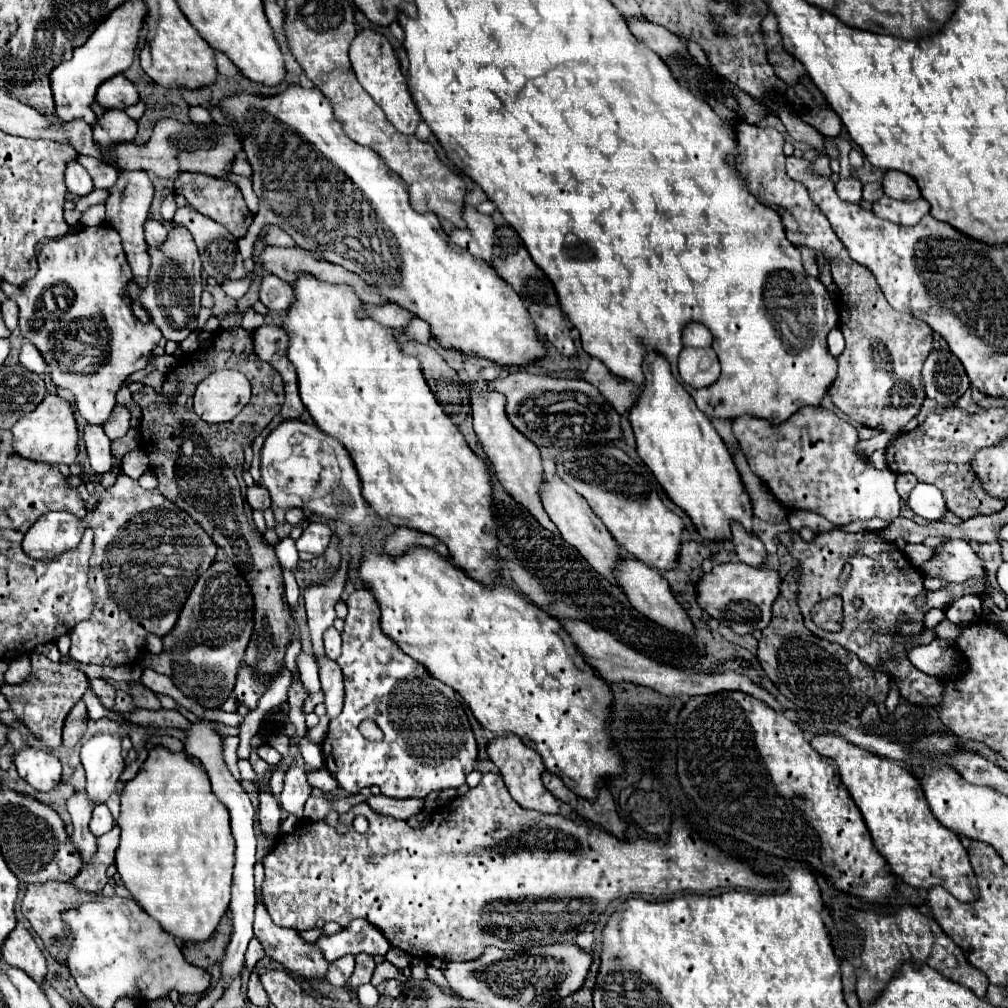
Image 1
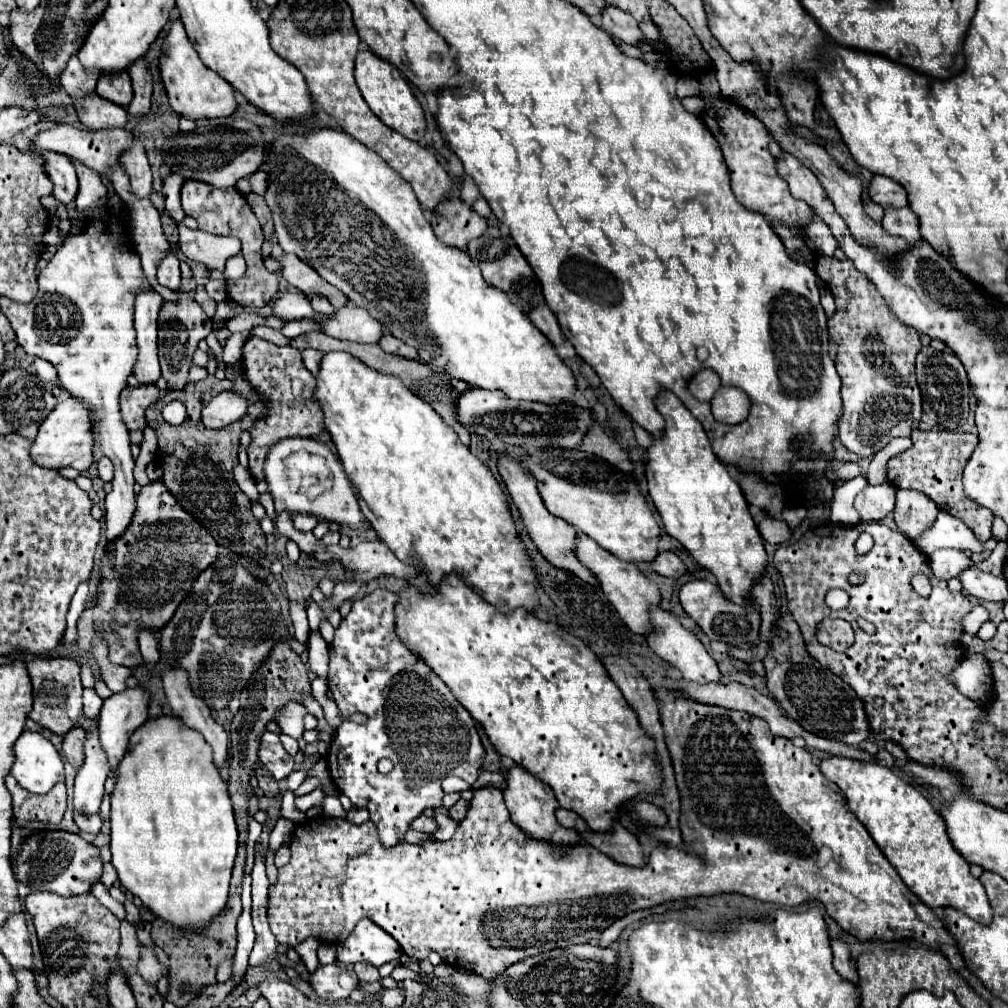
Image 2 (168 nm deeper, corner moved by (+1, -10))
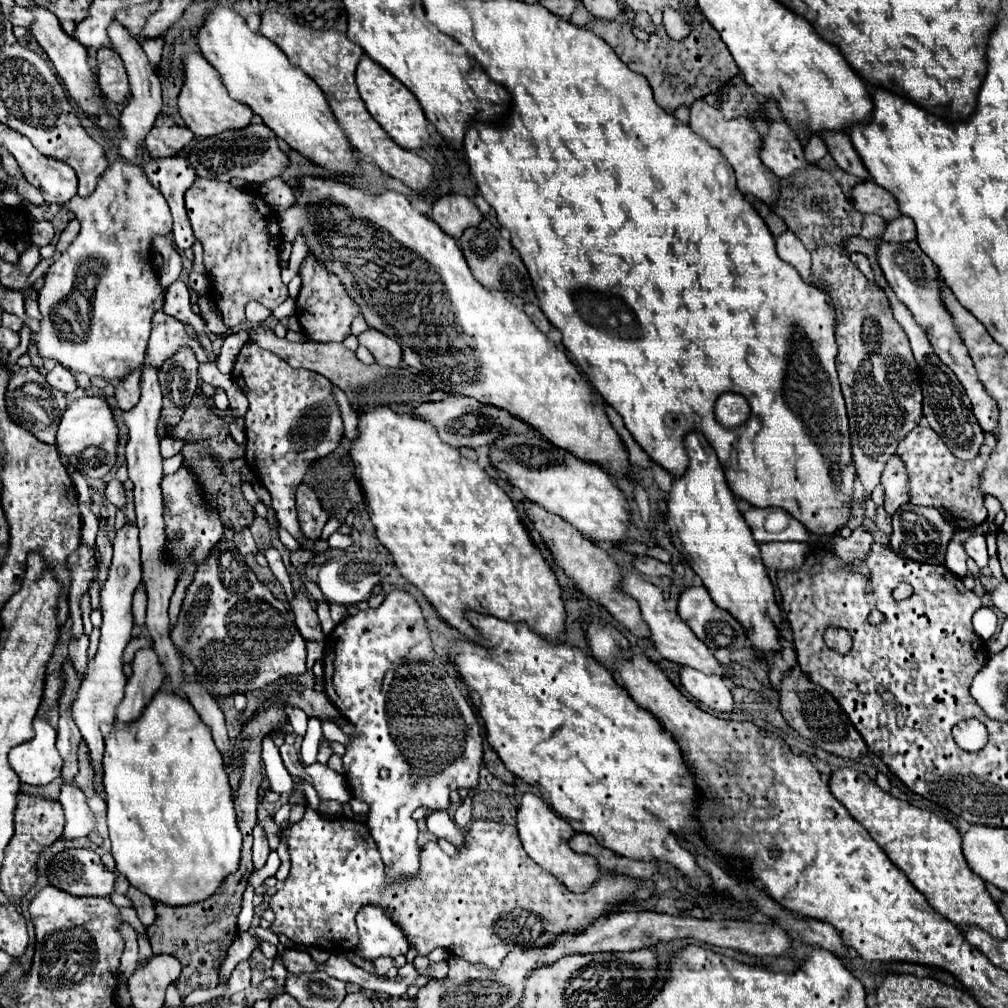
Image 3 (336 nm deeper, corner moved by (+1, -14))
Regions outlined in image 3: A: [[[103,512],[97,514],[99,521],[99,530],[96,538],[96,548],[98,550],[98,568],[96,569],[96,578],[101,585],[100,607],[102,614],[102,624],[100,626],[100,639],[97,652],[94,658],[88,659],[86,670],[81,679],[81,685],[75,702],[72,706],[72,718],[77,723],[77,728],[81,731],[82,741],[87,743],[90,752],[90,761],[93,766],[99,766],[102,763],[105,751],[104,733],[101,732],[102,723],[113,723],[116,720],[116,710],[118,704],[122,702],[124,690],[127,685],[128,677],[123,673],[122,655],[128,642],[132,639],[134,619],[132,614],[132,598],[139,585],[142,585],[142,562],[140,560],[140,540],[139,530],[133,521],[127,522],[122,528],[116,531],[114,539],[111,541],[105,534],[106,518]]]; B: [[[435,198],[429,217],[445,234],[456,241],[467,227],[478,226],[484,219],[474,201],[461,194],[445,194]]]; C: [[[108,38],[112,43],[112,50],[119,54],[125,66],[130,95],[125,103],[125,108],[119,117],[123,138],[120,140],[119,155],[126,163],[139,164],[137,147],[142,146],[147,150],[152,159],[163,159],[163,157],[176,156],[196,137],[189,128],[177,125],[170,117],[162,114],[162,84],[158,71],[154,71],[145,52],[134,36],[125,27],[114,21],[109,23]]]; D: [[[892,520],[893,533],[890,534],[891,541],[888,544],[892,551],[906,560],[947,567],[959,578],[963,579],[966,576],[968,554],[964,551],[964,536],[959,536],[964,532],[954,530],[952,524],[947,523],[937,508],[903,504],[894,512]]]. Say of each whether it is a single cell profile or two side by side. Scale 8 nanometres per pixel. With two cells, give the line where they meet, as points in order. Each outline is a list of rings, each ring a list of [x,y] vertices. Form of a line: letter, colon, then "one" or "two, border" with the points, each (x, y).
A: two, border (112, 541), (111, 560), (106, 578), (101, 585)
B: one
C: two, border (161, 112), (144, 136), (143, 145)
D: two, border (955, 530), (946, 547), (944, 565)

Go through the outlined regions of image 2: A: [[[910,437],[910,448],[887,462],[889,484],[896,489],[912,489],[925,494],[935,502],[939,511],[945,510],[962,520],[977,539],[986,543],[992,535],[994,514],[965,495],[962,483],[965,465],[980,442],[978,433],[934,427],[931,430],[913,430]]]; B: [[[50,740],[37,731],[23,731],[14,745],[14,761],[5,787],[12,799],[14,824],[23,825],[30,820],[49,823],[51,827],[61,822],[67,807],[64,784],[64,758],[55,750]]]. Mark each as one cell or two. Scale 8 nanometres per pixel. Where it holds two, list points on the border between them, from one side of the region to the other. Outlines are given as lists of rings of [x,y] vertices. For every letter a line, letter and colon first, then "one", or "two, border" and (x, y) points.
A: one
B: two, border (10, 773), (27, 791), (37, 794), (45, 793), (60, 780), (62, 781)

